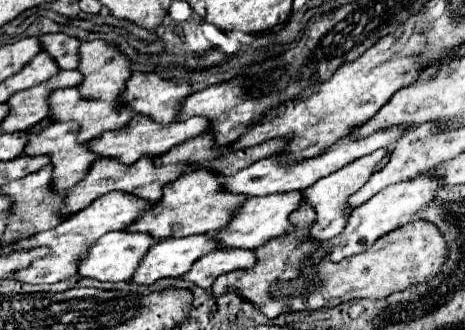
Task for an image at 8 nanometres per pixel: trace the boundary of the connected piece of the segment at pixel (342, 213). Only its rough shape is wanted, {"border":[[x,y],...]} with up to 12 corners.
{"border":[[380,148],[304,190],[316,208],[310,236],[344,232],[358,192],[388,154]]}

